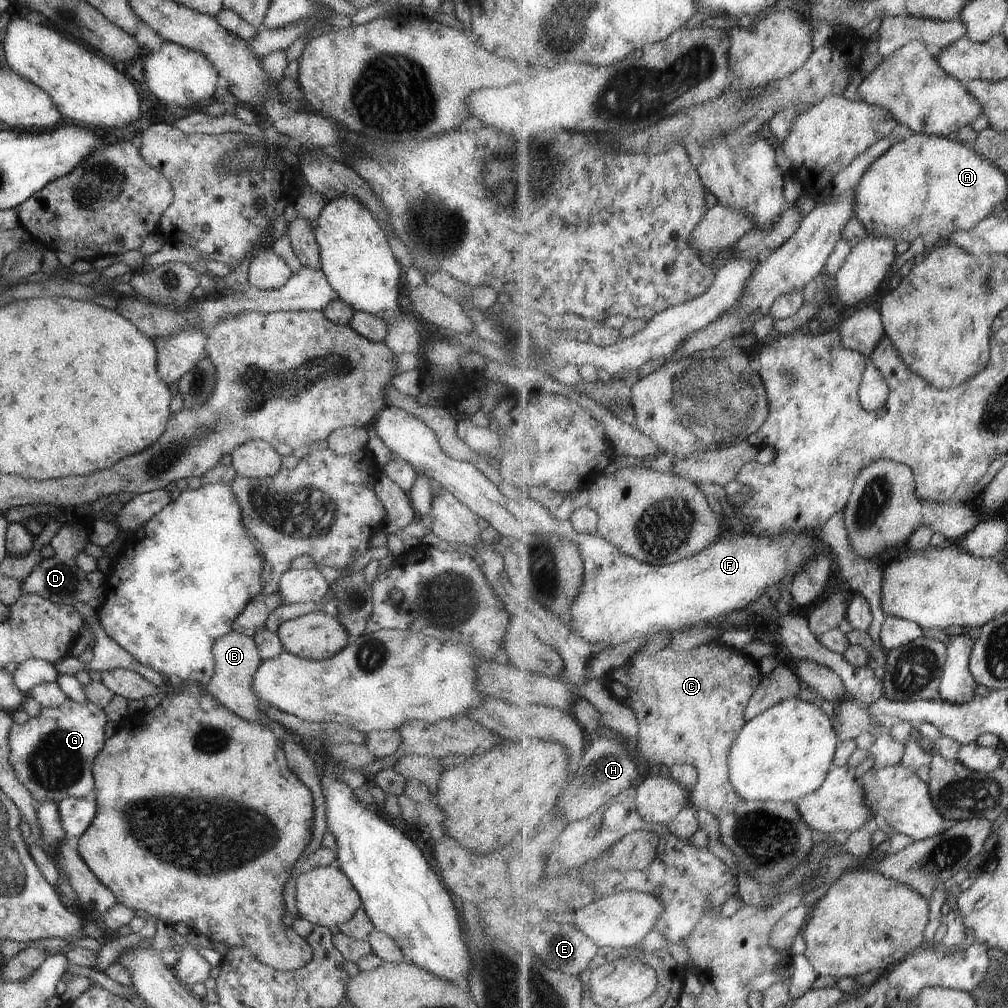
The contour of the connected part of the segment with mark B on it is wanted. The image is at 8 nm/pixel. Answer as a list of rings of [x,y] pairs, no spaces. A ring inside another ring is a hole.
[[[233,630],[216,638],[211,645],[211,654],[214,658],[213,675],[209,679],[204,690],[209,693],[222,707],[229,709],[233,714],[246,721],[267,726],[275,736],[283,737],[285,731],[281,725],[274,723],[272,719],[265,717],[256,707],[258,698],[250,687],[252,674],[255,672],[260,660],[256,644],[251,637],[239,634]]]

